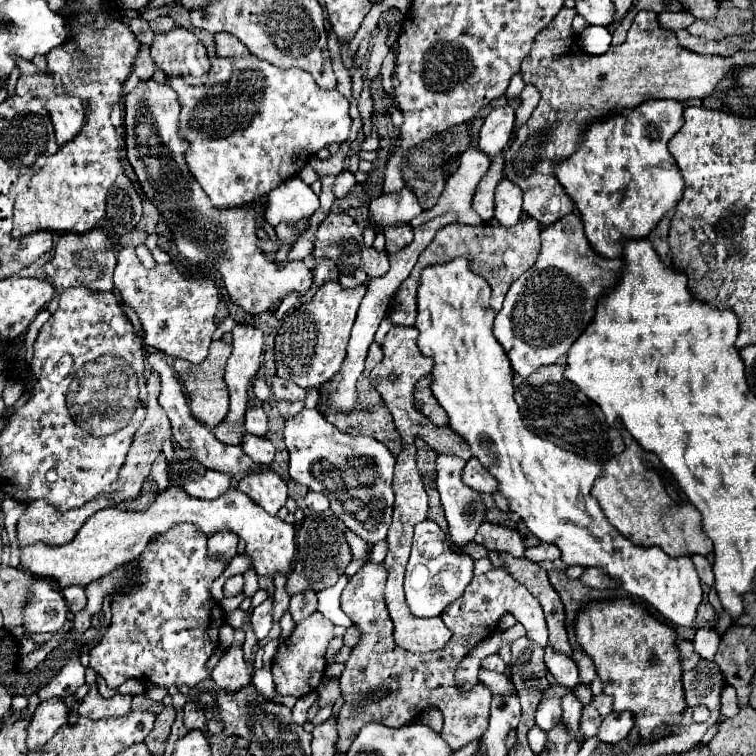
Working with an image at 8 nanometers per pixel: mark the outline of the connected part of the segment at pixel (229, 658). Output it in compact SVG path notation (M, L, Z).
M236 647L236 649L230 649L226 655L222 655L222 659L218 661L210 677L226 693L234 693L246 687L252 681L252 675L248 673L248 665L244 661L242 649Z

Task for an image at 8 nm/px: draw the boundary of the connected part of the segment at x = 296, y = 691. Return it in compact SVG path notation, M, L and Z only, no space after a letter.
M318 611L296 625L292 635L280 643L272 661L272 675L274 675L274 685L278 695L304 697L320 685L324 677L324 669L326 669L324 655L332 637L334 637L334 623L328 621Z

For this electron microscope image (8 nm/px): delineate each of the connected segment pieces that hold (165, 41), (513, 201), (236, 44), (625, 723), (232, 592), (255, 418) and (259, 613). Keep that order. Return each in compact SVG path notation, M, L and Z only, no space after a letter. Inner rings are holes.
M174 27L170 33L156 35L150 51L154 65L162 69L168 79L188 77L192 83L202 83L200 79L210 71L206 47L184 27Z
M502 179L496 187L496 213L494 219L502 227L512 227L522 217L522 189L510 179Z
M216 33L216 53L218 57L246 57L250 55L248 47L244 43L240 43L238 37L230 35L230 33Z
M612 711L602 721L602 725L598 729L598 737L600 737L600 741L614 745L614 743L626 739L632 727L634 727L634 715L630 711L622 711L622 713Z
M234 575L234 577L226 579L224 595L226 595L226 597L236 597L236 595L242 593L242 587L244 587L244 577L242 577L242 575Z
M254 401L248 409L246 409L246 415L244 415L244 427L248 433L252 435L260 435L264 437L266 435L266 429L268 429L268 417L262 409L262 405L258 401Z
M268 597L262 605L258 605L252 611L252 629L258 639L264 639L272 627L272 609L274 609L274 599Z

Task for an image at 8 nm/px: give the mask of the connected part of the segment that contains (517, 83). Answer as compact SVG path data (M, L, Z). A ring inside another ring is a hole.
M516 73L516 75L512 77L512 81L510 81L510 85L508 85L508 91L506 91L506 99L508 99L508 101L512 101L512 99L520 97L522 89L524 89L524 81L522 81L522 77Z

